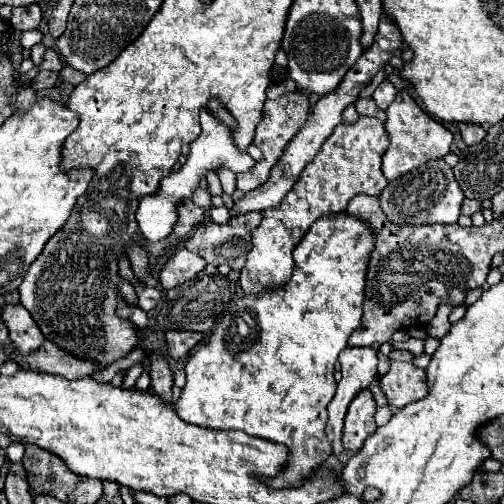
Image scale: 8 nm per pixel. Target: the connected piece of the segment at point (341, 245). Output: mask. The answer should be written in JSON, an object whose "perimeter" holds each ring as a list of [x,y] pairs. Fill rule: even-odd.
{"perimeter":[[[345,212],[319,218],[303,236],[303,276],[291,278],[287,290],[265,288],[257,296],[243,294],[231,312],[227,312],[211,332],[205,346],[189,356],[185,374],[187,384],[181,400],[175,404],[179,418],[189,424],[213,430],[243,430],[245,434],[285,444],[289,448],[289,468],[271,478],[273,488],[299,486],[317,466],[332,454],[323,428],[327,422],[327,404],[335,395],[333,366],[349,336],[361,326],[361,304],[365,302],[365,272],[369,252],[377,236],[365,220],[345,216]]]}

